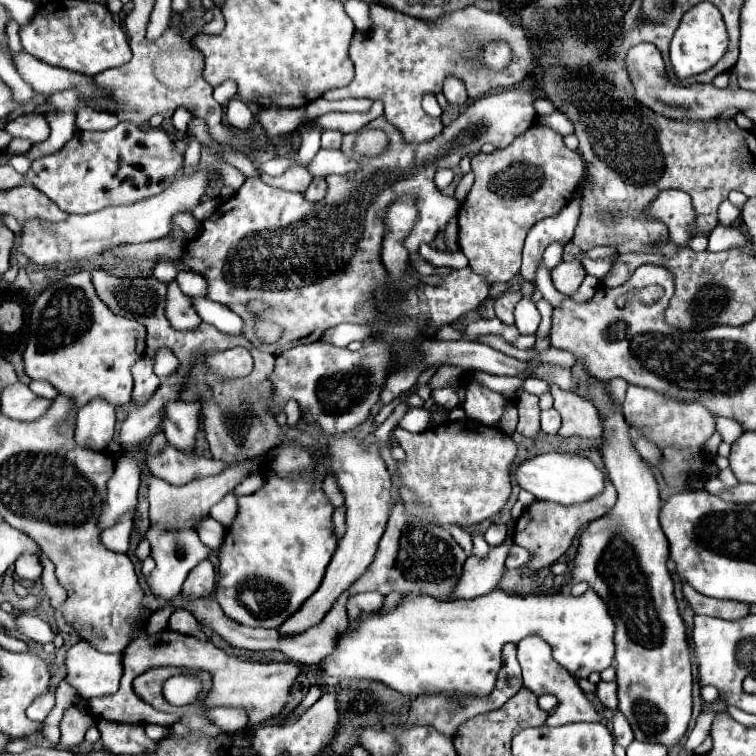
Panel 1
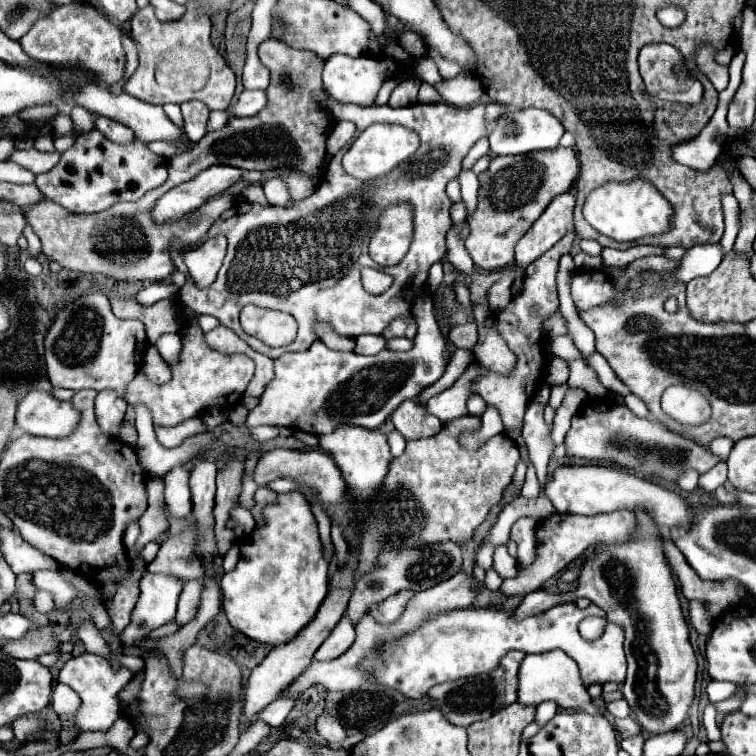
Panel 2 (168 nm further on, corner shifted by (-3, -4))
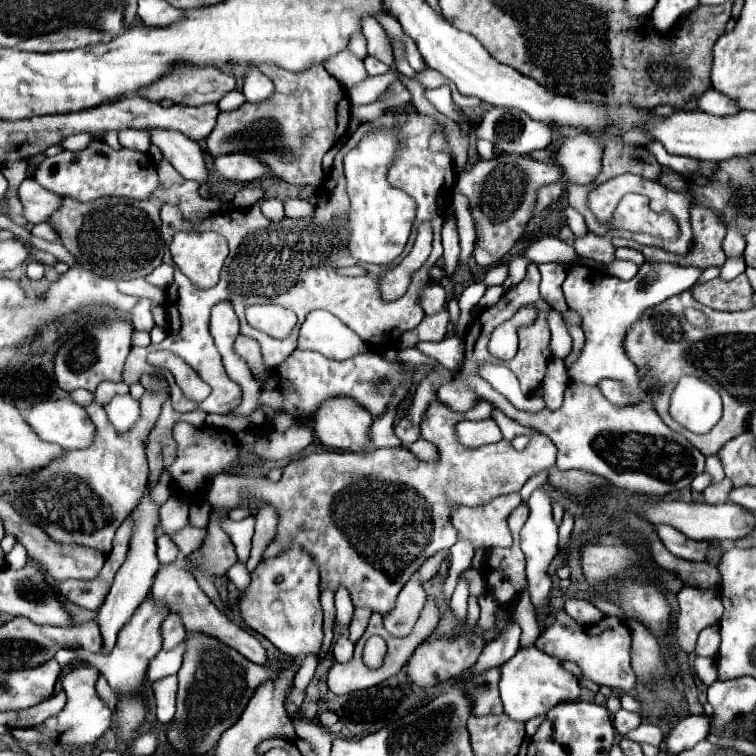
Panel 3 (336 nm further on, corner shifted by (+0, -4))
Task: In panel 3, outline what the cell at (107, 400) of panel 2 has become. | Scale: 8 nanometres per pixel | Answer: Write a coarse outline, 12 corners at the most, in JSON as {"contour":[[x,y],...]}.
{"contour":[[103,381],[95,401],[107,405],[115,395],[127,395],[125,383]]}

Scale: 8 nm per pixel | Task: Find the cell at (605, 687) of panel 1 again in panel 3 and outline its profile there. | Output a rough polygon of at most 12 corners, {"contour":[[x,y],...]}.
{"contour":[[619,709],[613,727],[625,735],[641,723],[639,713]]}

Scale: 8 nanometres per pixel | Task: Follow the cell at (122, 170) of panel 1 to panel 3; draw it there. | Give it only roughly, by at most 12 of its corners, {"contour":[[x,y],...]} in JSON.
{"contour":[[93,139],[47,157],[35,181],[59,197],[145,199],[149,153]]}

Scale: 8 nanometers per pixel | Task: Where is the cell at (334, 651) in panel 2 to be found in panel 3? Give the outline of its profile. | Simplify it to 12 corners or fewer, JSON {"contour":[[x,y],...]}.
{"contour":[[341,636],[333,645],[333,659],[344,663],[352,659],[354,643]]}

